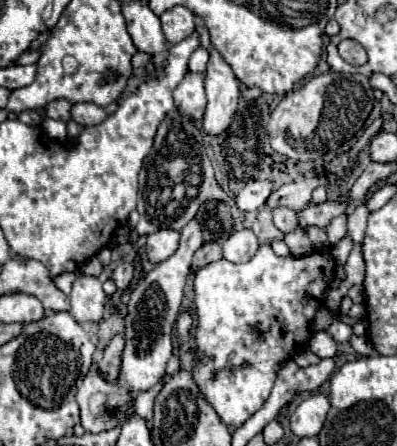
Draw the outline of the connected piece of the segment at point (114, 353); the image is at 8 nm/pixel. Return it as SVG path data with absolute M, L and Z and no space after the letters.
M118 333L118 335L108 343L108 347L104 349L104 357L102 357L102 361L98 363L108 381L116 381L118 375L120 375L120 363L122 363L124 343L126 343L126 341L124 341L124 333Z

